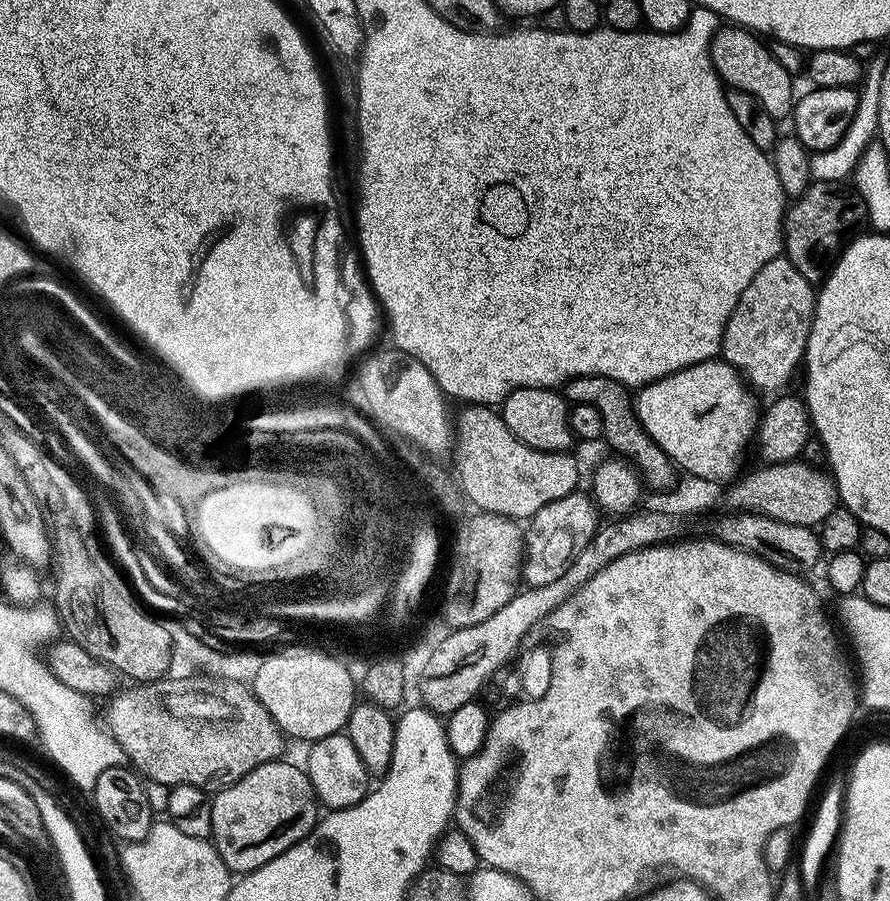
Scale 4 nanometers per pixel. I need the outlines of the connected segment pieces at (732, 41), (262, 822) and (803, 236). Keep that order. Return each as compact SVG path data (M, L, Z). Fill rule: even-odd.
M721 26L712 35L710 58L714 70L729 89L737 88L758 98L766 114L777 118L783 118L783 116L788 118L793 115L792 82L794 82L794 76L782 68L781 63L774 58L767 43L759 35L739 26Z
M281 758L258 766L242 778L235 780L233 784L220 788L211 797L212 834L210 839L216 845L222 862L226 862L228 871L233 874L247 874L255 868L261 868L266 862L290 850L290 846L294 846L299 840L304 840L317 826L318 801L314 786L311 785L310 778L299 763L298 765L287 764L286 761L287 759Z
M813 179L807 190L787 205L782 221L783 255L796 267L798 274L810 281L819 281L825 275L830 258L841 251L849 235L847 232L864 219L863 199L851 183Z

